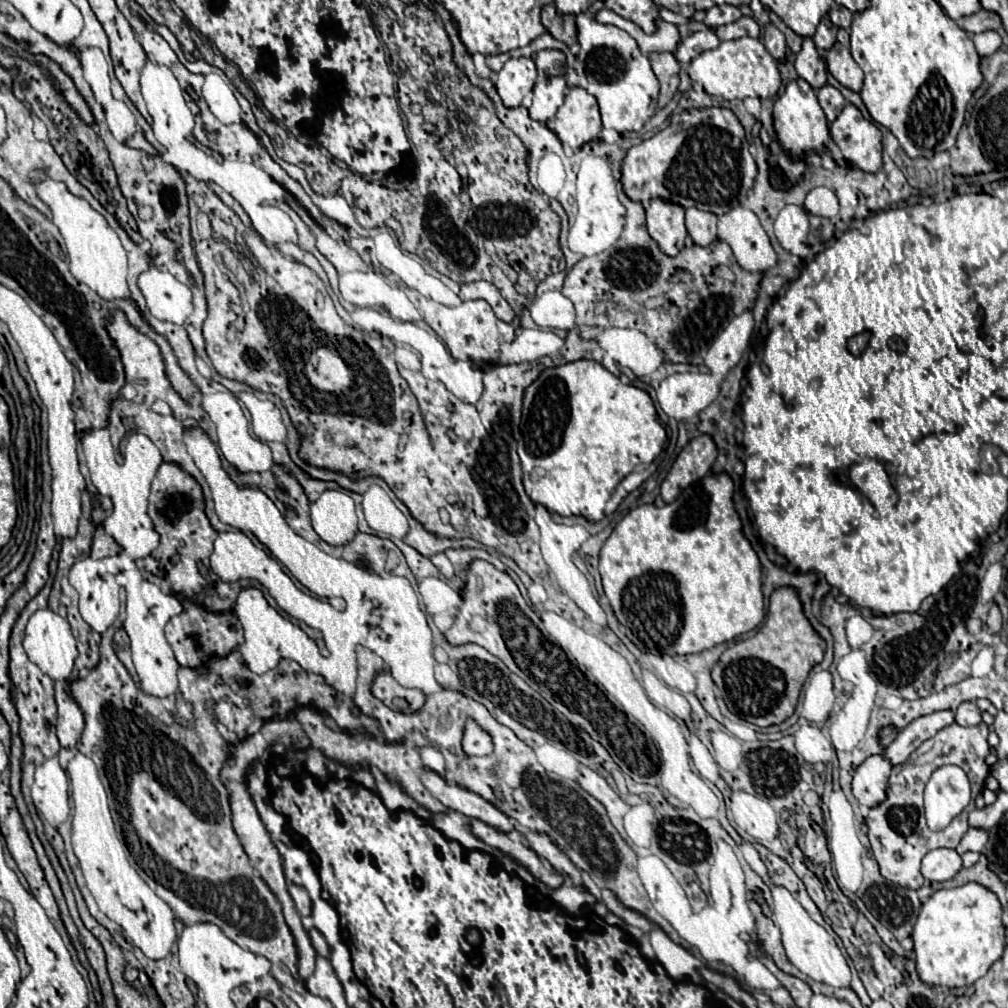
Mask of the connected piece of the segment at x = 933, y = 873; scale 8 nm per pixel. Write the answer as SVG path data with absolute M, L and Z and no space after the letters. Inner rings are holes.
M953 848L929 850L921 860L921 874L929 882L951 880L961 870L961 856Z

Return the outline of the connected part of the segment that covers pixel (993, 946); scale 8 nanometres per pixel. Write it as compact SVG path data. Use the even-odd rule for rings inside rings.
M963 884L951 890L937 890L921 908L913 934L917 972L929 986L957 988L969 986L985 976L1005 950L1005 928L1001 922L1001 904L989 888L981 884Z

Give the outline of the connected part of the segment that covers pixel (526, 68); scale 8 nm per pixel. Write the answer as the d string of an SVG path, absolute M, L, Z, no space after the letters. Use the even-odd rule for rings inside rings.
M527 56L509 58L503 64L503 68L497 72L495 88L503 104L509 108L515 108L521 104L525 94L533 88L535 78L537 78L537 70L535 70L533 58L527 58Z

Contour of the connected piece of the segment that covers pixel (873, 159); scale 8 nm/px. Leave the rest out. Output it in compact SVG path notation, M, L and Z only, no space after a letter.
M845 104L841 114L831 124L831 136L841 148L847 162L863 172L881 170L881 130L863 118L861 110Z

